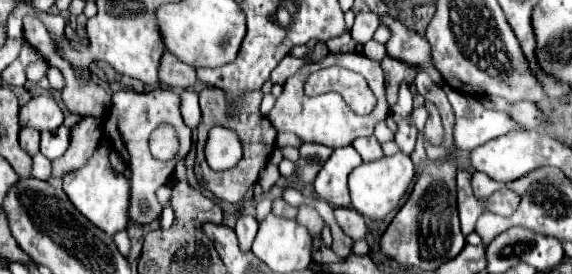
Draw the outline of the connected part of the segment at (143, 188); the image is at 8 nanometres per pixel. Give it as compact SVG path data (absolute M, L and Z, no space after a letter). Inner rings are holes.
M156 89L156 91L150 91L150 93L118 91L118 93L112 95L112 109L110 109L110 113L118 121L120 139L122 139L122 145L126 148L126 153L121 156L128 171L130 171L130 211L128 211L128 215L130 215L130 219L134 223L146 225L146 223L150 223L154 219L154 215L158 211L162 211L162 205L156 199L156 189L168 183L168 179L174 173L176 161L178 159L184 159L188 155L188 151L192 147L192 131L182 121L182 115L180 115L180 97L174 91L170 91L170 89L168 91ZM162 123L172 125L176 129L178 141L180 141L180 149L178 149L176 157L170 159L170 161L156 161L150 155L150 151L148 151L148 137ZM140 201L148 201L150 203L152 211L148 215L142 215L140 213Z

